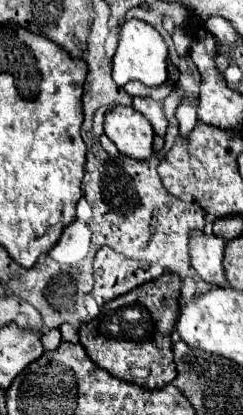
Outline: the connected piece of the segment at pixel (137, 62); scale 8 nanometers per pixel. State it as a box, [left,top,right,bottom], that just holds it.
[112,19,168,87]

